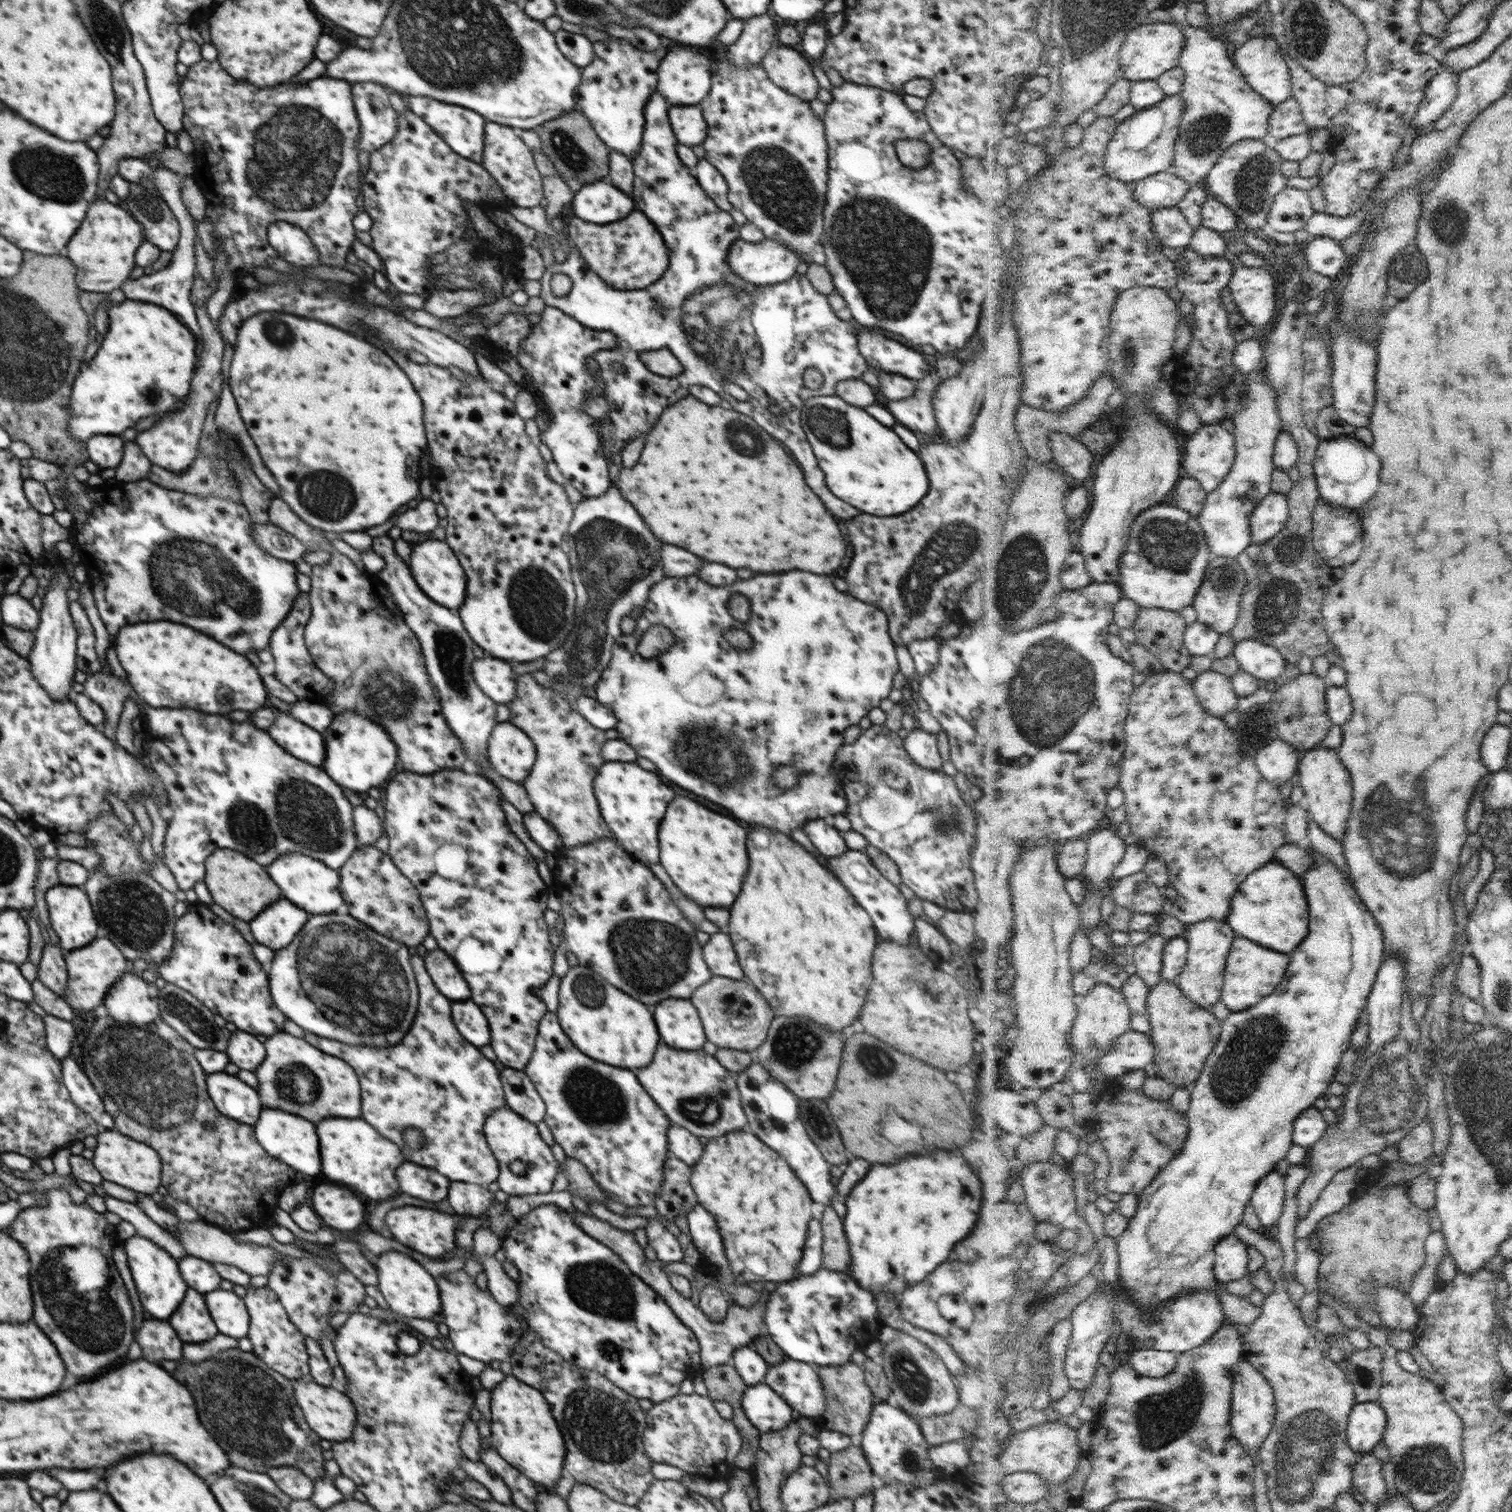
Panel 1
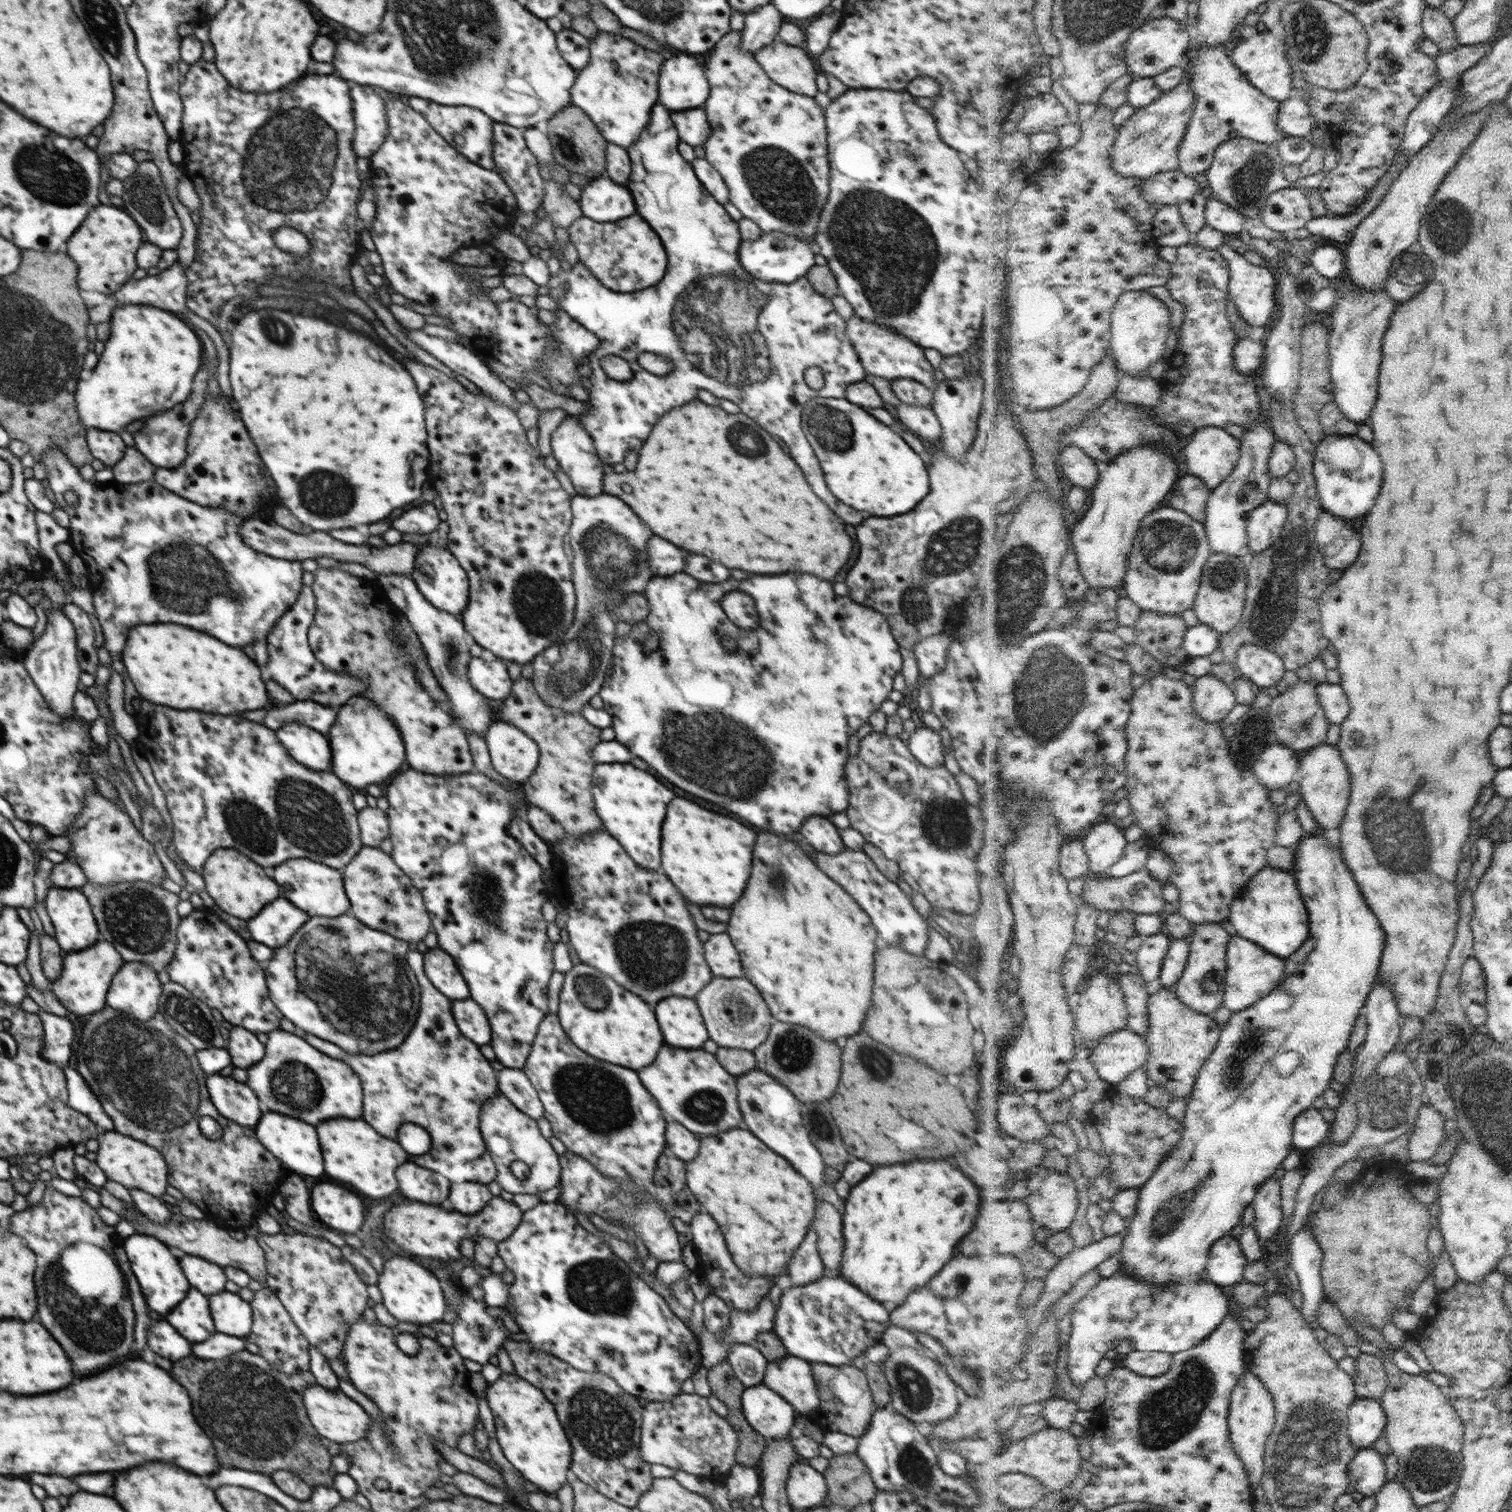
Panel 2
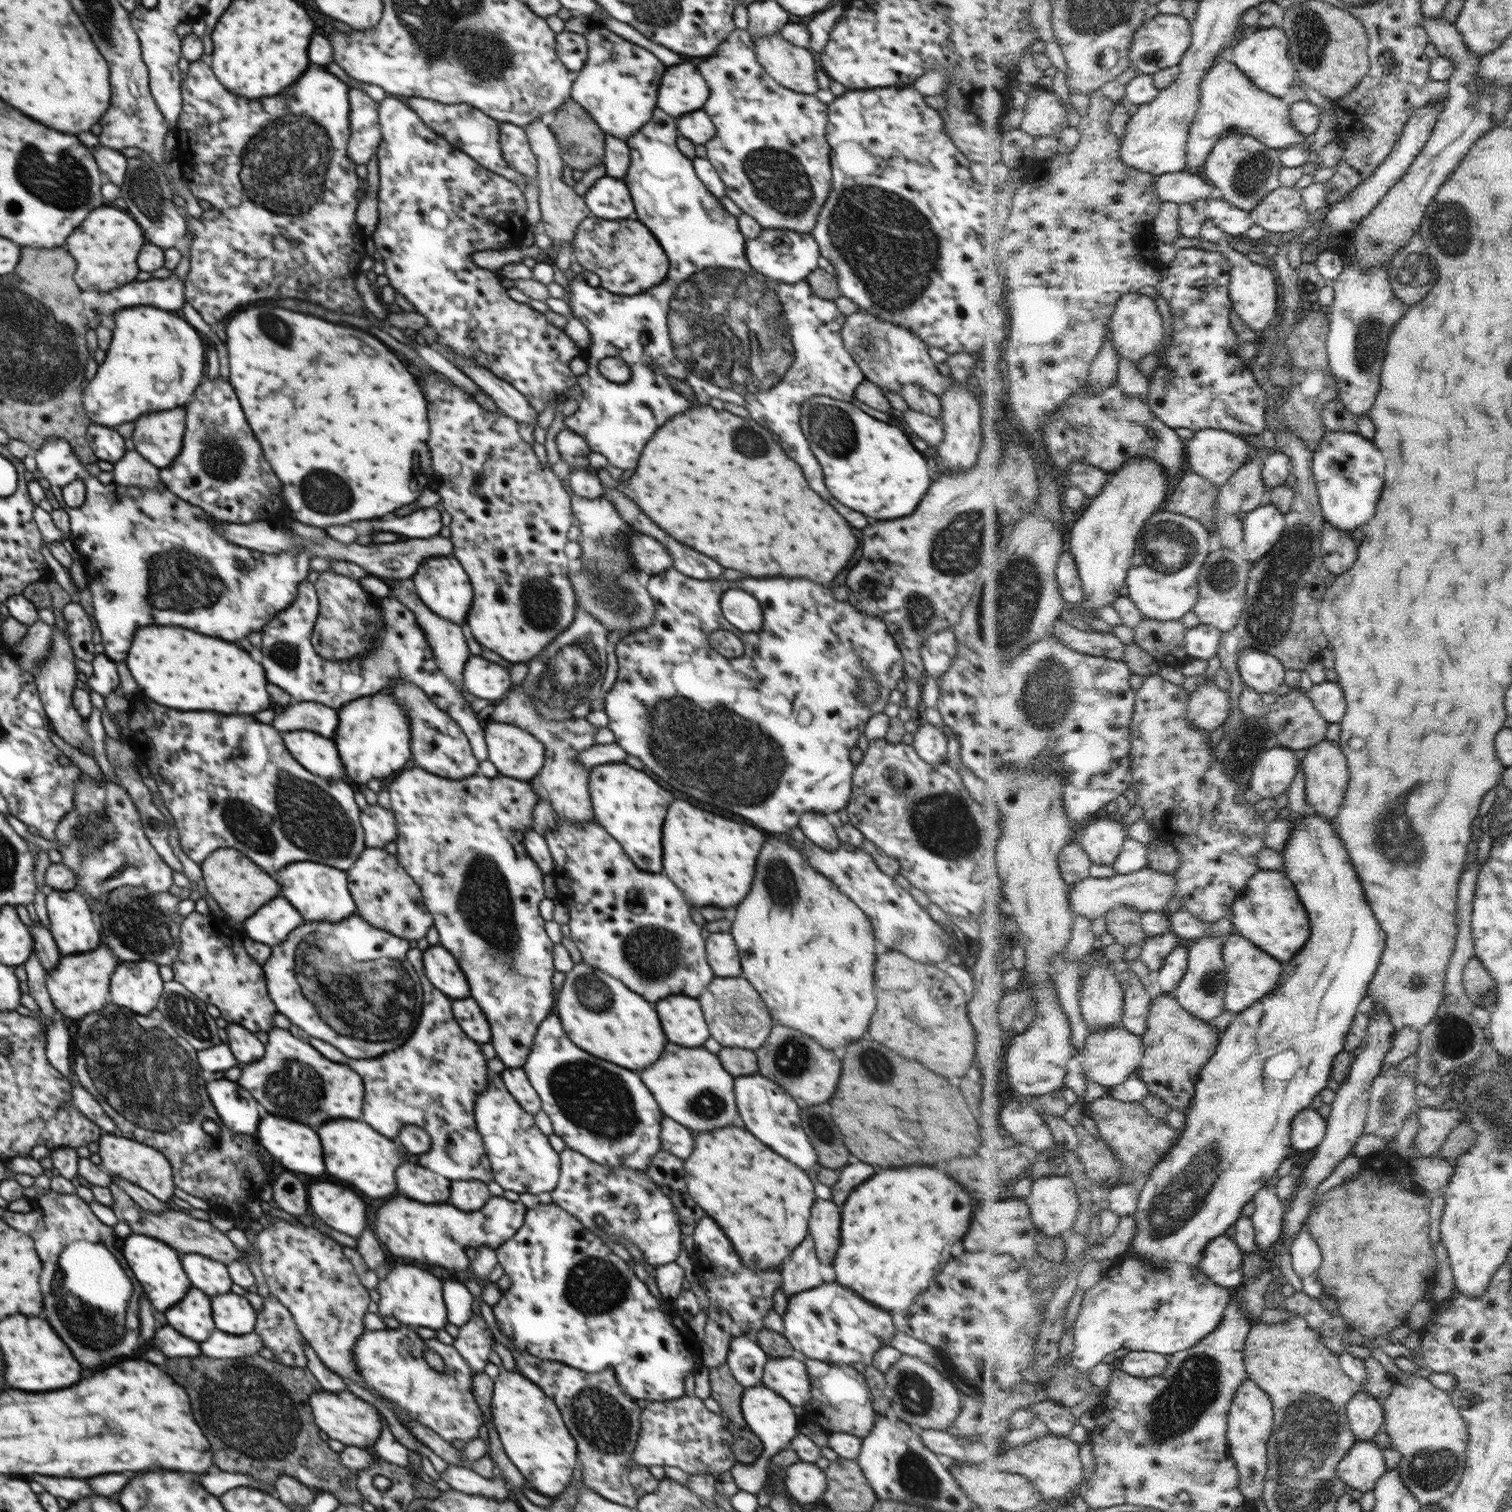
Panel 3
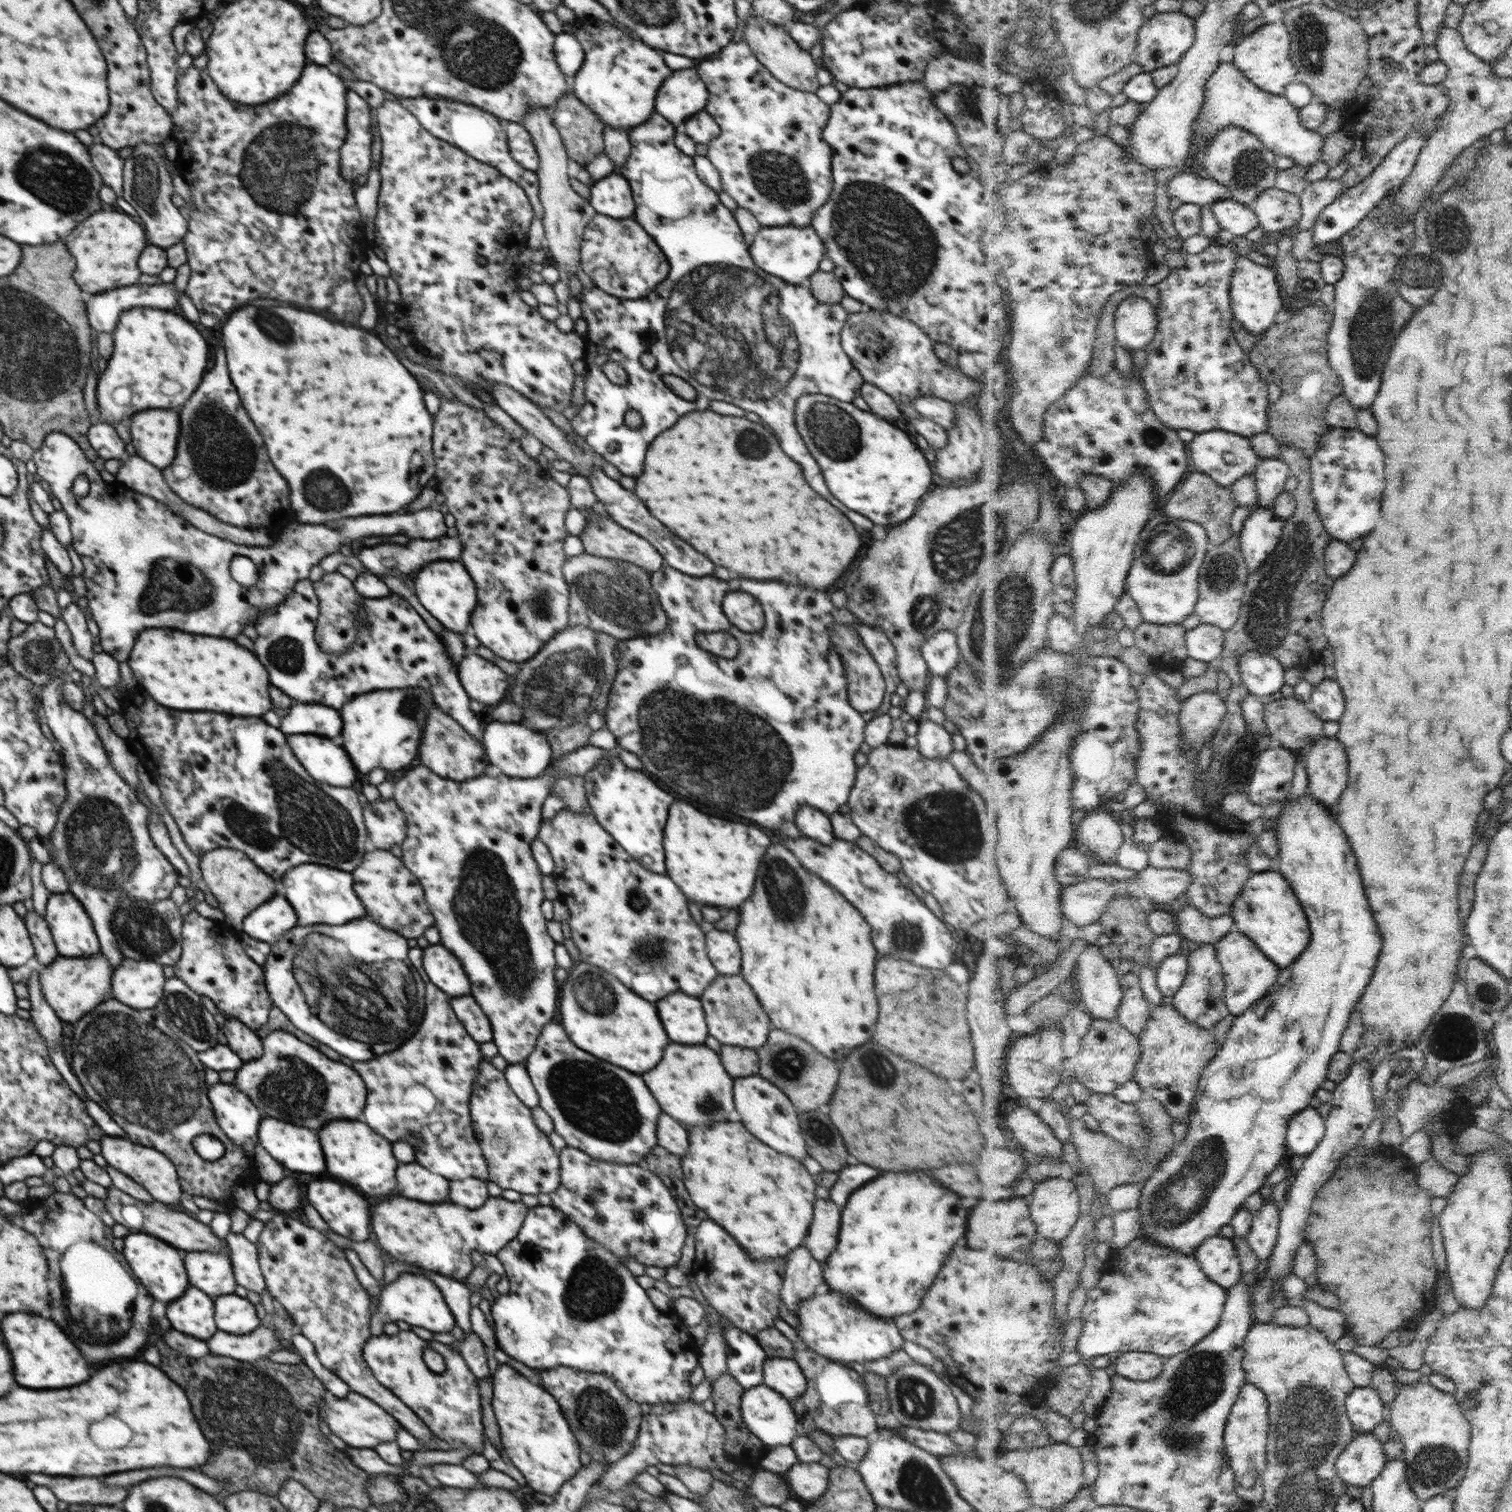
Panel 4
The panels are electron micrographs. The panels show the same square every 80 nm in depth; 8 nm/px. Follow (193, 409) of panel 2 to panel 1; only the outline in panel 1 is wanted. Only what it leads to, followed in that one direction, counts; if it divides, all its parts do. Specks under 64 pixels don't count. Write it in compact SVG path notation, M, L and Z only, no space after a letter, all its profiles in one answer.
M194 305L194 314L198 318L198 326L202 328L202 334L204 334L204 350L200 356L200 366L192 378L192 390L190 390L190 394L187 394L188 400L185 400L180 406L176 406L175 411L166 414L150 430L138 432L135 438L135 443L140 446L152 465L175 473L187 470L196 458L199 448L198 440L202 434L205 418L208 416L208 406L216 396L220 396L222 390L220 388L222 386L220 370L222 370L224 344L212 325L206 306Z

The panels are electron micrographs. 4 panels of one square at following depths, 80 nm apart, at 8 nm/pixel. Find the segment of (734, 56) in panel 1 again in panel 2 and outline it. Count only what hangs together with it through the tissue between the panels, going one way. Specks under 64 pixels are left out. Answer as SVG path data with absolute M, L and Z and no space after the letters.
M771 2L756 7L745 14L741 47L755 56L757 50L778 38L780 27L785 21L786 17Z

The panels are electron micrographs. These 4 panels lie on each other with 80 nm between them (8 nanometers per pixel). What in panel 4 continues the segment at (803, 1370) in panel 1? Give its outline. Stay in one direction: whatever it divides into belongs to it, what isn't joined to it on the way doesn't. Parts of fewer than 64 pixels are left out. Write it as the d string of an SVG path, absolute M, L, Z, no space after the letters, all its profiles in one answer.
M767 1358L763 1364L763 1384L790 1401L807 1390L806 1376L793 1358Z

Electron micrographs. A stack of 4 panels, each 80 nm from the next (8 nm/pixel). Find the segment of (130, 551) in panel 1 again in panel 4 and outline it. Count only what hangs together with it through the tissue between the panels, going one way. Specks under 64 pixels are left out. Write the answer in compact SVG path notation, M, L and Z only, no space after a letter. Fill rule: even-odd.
M61 432L48 433L42 446L34 451L31 459L36 464L40 478L48 482L51 496L60 500L62 510L68 515L72 535L71 545L84 563L81 576L86 584L87 613L97 624L95 632L99 643L103 646L103 652L110 654L118 662L128 660L130 646L136 642L138 634L146 628L180 628L188 634L236 638L242 626L253 625L255 620L267 611L267 608L283 603L292 592L296 581L308 579L311 567L319 565L328 554L339 552L342 544L354 543L366 536L404 534L413 540L434 540L447 536L448 527L444 523L444 514L438 507L432 507L412 512L412 514L386 514L386 516L380 514L380 516L342 519L339 521L338 528L300 523L291 518L287 523L286 532L271 547L234 544L231 540L214 536L192 526L184 520L183 516L172 512L165 504L152 496L126 487L124 484L105 482L99 476L94 463L87 459L80 445ZM80 474L86 474L90 481L90 490L84 497L77 497L72 493L72 484ZM235 556L245 556L256 564L259 572L257 584L246 588L232 578L229 566Z

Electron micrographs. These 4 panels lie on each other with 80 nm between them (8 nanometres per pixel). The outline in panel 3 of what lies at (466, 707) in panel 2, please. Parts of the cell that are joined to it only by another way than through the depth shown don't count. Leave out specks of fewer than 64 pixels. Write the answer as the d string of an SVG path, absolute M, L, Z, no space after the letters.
M394 578L386 580L388 586L390 586L392 592L390 596L396 597L405 607L408 607L416 616L420 628L424 630L424 634L427 643L432 647L435 654L435 659L441 666L441 671L449 676L449 679L459 686L459 689L463 692L465 699L472 702L474 696L469 694L463 685L463 670L464 665L467 663L468 658L470 658L470 651L468 650L467 639L464 637L464 632L460 624L454 624L449 620L444 620L440 618L437 614L434 614L421 600L416 593L410 593L406 586L400 583L400 580Z

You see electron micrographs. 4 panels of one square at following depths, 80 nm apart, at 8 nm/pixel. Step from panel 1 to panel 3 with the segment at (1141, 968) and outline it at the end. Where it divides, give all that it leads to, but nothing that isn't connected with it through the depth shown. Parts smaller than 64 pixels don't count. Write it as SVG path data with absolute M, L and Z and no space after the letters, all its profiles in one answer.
M1172 930L1164 935L1153 935L1147 939L1140 959L1150 968L1159 971L1166 964L1167 958L1180 944L1180 936Z

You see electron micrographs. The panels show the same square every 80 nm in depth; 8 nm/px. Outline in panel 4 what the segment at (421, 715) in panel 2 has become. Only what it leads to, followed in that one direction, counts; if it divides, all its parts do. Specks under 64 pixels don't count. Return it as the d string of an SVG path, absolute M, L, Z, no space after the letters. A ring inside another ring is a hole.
M338 571L324 574L320 580L313 582L313 587L319 600L319 616L315 626L316 642L324 652L340 652L357 639L355 616L361 607L363 596L355 589L352 580ZM436 705L429 708L419 745L420 765L432 769L437 776L455 782L463 782L487 774L489 764L487 754L484 747L472 738L473 736L450 715L439 712Z

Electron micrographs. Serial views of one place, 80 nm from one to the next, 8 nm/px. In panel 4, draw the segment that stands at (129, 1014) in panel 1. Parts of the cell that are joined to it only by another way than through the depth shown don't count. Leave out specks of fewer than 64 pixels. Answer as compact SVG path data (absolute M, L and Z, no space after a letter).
M124 958L122 964L113 970L111 993L116 1000L136 1010L154 1009L163 995L166 984L162 965L150 960L132 960Z

